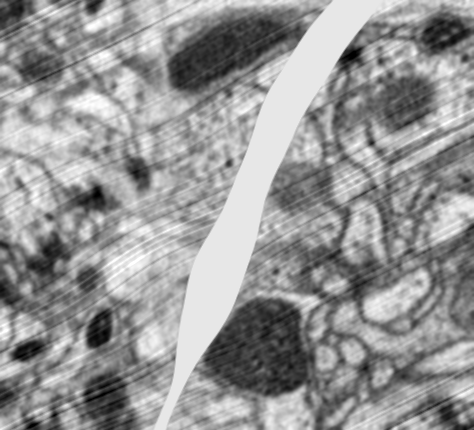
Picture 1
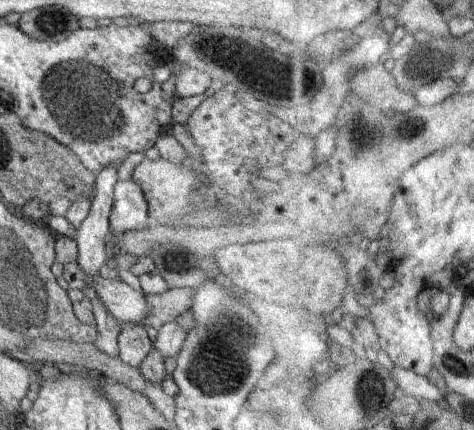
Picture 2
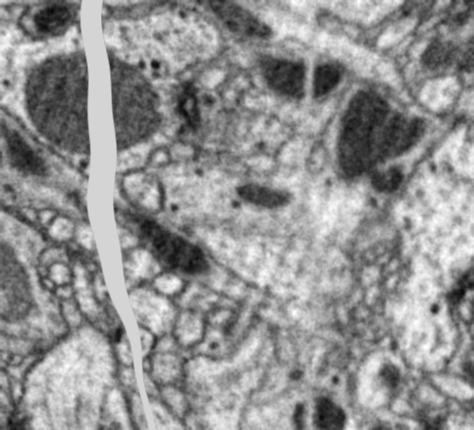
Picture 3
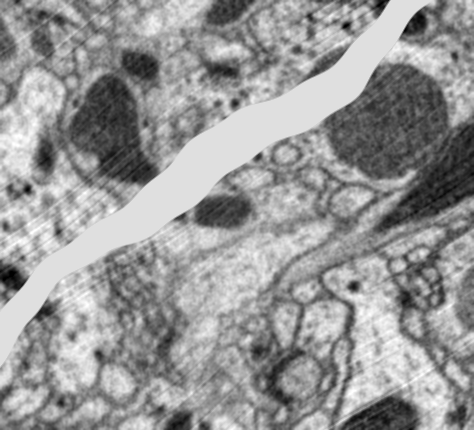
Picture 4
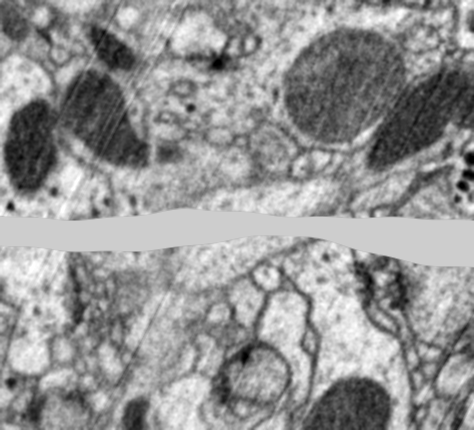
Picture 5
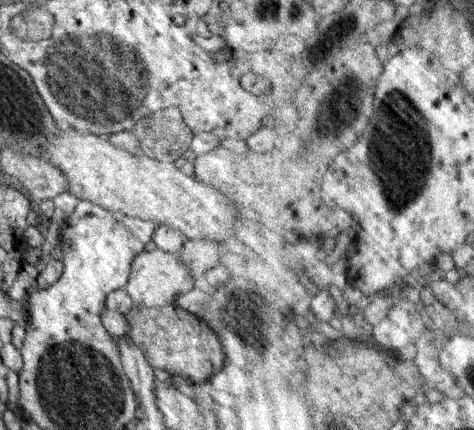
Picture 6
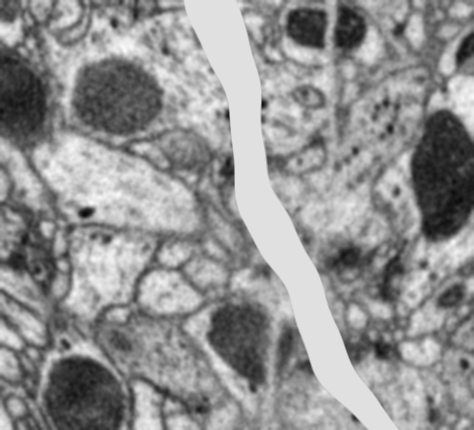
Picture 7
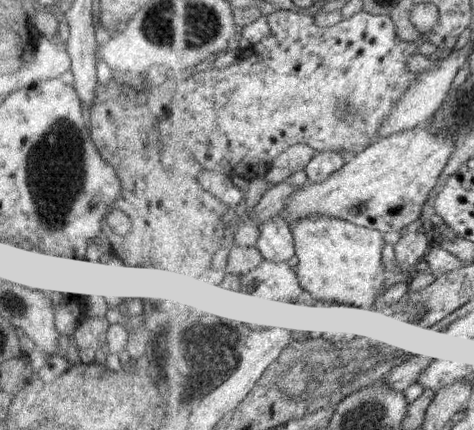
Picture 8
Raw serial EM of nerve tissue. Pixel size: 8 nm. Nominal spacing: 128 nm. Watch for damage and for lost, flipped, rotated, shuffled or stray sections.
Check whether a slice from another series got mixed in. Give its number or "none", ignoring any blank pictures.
none

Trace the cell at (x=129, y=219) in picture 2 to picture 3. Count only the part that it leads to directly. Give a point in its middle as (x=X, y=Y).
(x=143, y=189)

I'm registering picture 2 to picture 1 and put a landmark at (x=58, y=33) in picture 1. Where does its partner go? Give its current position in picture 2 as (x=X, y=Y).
(x=401, y=39)

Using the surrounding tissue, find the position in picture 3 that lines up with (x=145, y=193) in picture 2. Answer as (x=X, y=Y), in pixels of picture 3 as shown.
(x=155, y=192)

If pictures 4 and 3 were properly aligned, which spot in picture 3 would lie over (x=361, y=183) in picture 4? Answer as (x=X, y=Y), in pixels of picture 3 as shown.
(x=138, y=163)

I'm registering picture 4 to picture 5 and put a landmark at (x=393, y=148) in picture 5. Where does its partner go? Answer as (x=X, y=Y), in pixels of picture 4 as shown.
(x=435, y=196)

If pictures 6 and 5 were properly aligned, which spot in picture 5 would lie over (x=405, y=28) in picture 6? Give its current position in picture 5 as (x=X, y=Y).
(x=31, y=36)

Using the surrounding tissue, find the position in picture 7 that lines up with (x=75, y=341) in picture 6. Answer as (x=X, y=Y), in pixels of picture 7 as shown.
(x=79, y=355)

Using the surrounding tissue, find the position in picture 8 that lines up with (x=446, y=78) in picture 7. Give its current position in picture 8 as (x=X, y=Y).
(x=65, y=78)

